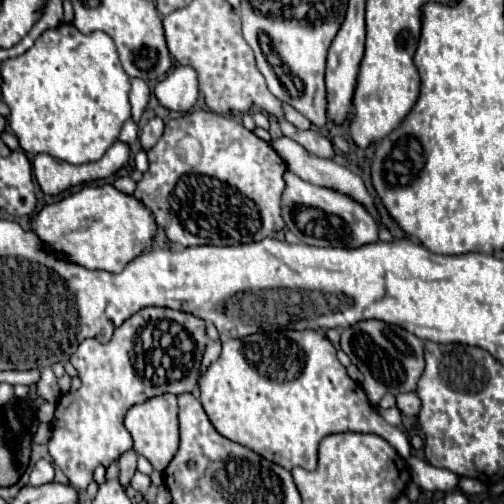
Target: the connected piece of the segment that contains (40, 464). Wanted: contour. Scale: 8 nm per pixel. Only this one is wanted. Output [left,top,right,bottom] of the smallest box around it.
[30,460,53,486]

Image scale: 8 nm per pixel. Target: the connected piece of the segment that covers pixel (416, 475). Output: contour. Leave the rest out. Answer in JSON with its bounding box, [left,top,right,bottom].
[407,456,459,492]

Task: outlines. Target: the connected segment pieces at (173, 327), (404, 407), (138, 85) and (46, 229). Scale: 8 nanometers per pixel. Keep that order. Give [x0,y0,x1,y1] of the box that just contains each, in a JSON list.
[[49,308,209,492],[397,392,421,416],[129,78,149,124],[29,184,157,272]]

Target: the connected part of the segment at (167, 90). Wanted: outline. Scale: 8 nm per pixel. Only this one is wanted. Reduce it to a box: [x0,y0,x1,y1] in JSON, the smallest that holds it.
[155,66,199,112]

